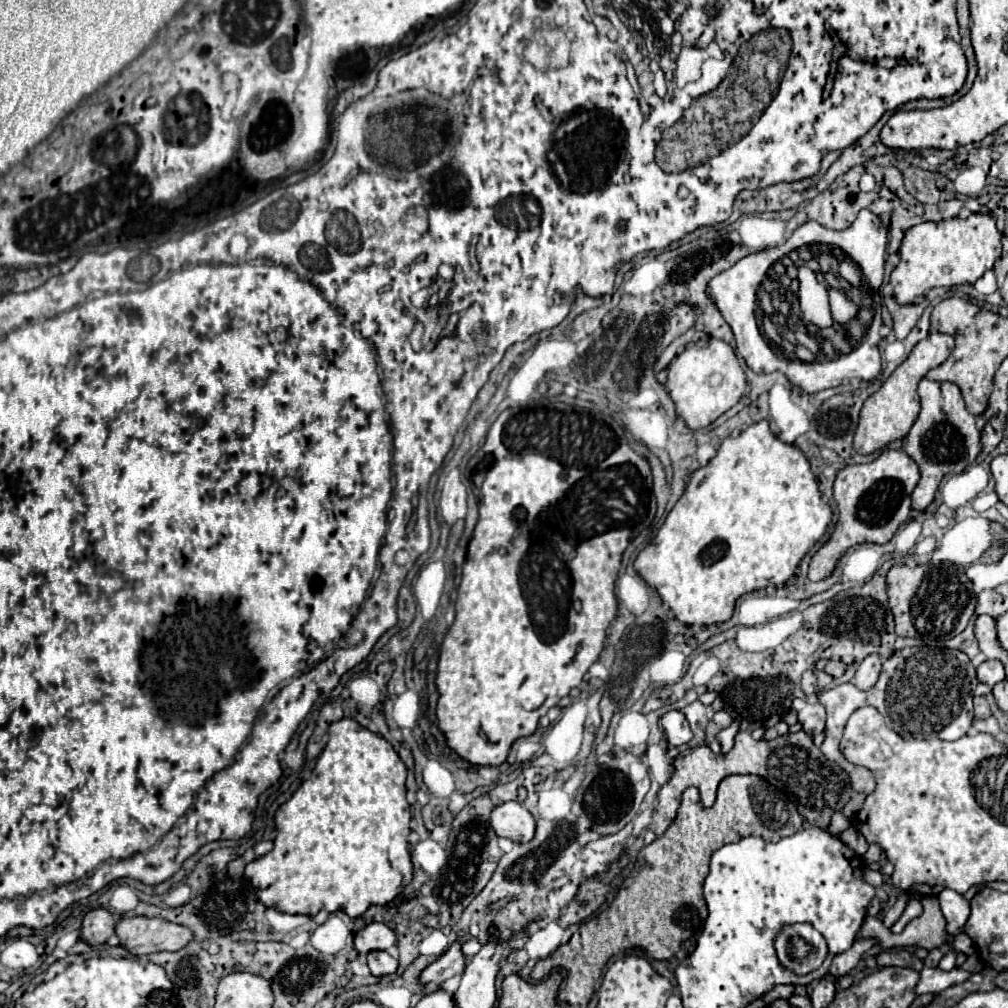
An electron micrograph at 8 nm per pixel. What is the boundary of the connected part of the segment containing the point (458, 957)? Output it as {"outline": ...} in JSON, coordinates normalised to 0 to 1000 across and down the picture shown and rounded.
{"outline":[[[449,935],[447,940],[436,950],[432,952],[430,956],[426,956],[420,964],[418,964],[418,976],[426,976],[426,974],[432,974],[432,976],[439,976],[441,972],[453,968],[453,966],[459,966],[461,962],[461,946],[459,946],[459,940],[457,940],[457,935]]]}

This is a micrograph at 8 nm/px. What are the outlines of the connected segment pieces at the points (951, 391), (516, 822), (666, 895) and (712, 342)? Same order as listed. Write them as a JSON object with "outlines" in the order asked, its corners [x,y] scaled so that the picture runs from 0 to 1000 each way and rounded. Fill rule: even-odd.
{"outlines":[[[[916,375],[912,379],[914,409],[906,425],[896,437],[896,446],[910,458],[914,466],[914,476],[904,490],[904,502],[908,506],[918,506],[932,484],[938,470],[953,470],[973,448],[973,429],[969,427],[967,413],[959,407],[953,387],[945,379],[926,379]]],[[[499,796],[487,806],[487,817],[493,829],[509,835],[525,835],[531,829],[531,812],[515,796]]],[[[721,770],[715,778],[713,778],[713,786],[711,786],[711,794],[709,798],[701,804],[695,800],[693,788],[689,788],[691,784],[682,782],[678,786],[678,794],[676,800],[672,804],[672,812],[670,815],[662,821],[662,825],[658,829],[654,829],[650,835],[646,835],[644,839],[640,839],[634,847],[632,847],[632,855],[628,861],[628,867],[620,873],[618,881],[614,883],[612,891],[608,893],[608,897],[596,905],[592,911],[588,911],[586,915],[578,917],[576,921],[566,930],[566,932],[559,938],[555,938],[547,948],[535,952],[531,956],[531,960],[527,962],[527,970],[529,972],[537,972],[539,968],[543,968],[551,958],[559,960],[564,968],[564,980],[568,982],[568,986],[563,988],[563,994],[570,994],[574,998],[582,998],[586,988],[588,988],[588,980],[590,976],[584,976],[586,982],[582,982],[582,972],[580,966],[574,966],[572,962],[568,962],[574,950],[586,950],[586,952],[594,952],[594,960],[598,960],[602,956],[602,952],[614,944],[626,942],[626,940],[638,940],[642,944],[644,950],[650,952],[664,952],[674,938],[686,931],[688,927],[693,927],[697,917],[699,917],[699,909],[701,909],[701,899],[699,899],[699,891],[697,891],[697,873],[701,869],[701,861],[703,861],[703,853],[705,847],[709,843],[713,843],[715,839],[729,835],[731,829],[755,829],[759,835],[771,835],[779,829],[789,827],[795,817],[797,812],[793,810],[791,802],[787,796],[783,796],[779,790],[775,790],[767,780],[763,780],[757,772],[753,770]],[[577,937],[580,940],[584,940],[584,948],[576,948]]],[[[699,335],[691,341],[684,341],[674,353],[670,353],[662,369],[662,387],[666,391],[666,397],[670,399],[672,413],[676,413],[686,427],[701,425],[715,411],[727,405],[737,393],[741,381],[739,369],[727,345],[721,339],[709,335]]]]}

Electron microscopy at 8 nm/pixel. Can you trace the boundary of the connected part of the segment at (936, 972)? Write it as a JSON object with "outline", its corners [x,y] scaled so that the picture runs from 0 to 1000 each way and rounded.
{"outline":[[[916,960],[913,964],[912,976],[910,976],[910,984],[912,986],[922,986],[924,982],[932,982],[936,984],[941,978],[949,978],[957,972],[961,972],[961,964],[955,960],[945,960],[943,964],[936,964],[932,960]]]}

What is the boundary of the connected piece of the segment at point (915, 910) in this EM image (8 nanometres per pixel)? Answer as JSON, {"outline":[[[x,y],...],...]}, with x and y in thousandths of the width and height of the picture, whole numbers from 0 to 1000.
{"outline":[[[902,891],[902,895],[900,895],[900,901],[898,901],[898,905],[894,907],[894,911],[884,919],[884,925],[886,927],[892,927],[906,911],[910,911],[912,907],[914,907],[914,903],[916,903],[916,899],[914,899],[914,893],[910,893],[910,891]]]}

